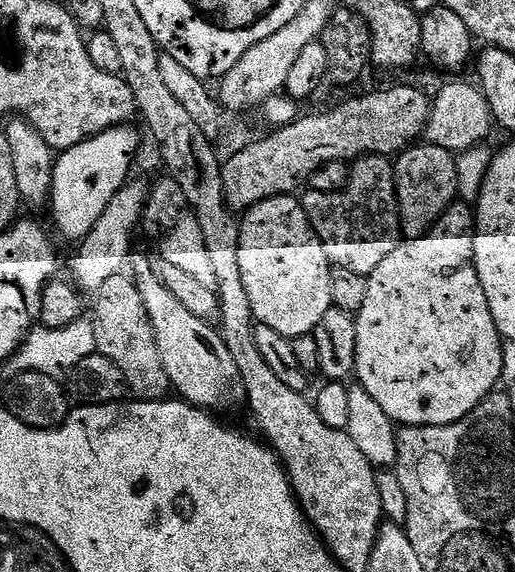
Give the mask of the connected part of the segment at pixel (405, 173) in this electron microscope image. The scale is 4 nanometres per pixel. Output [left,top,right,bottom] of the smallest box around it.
[396,141,458,240]

